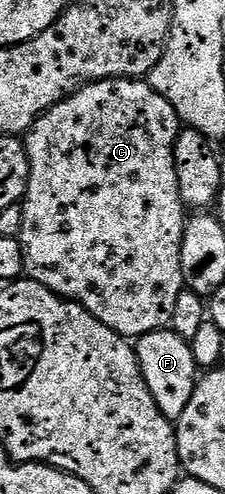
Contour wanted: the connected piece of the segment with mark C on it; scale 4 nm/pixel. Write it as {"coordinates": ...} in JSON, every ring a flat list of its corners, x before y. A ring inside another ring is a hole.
{"coordinates":[[103,78,100,82,92,82,89,86,75,90,73,94,51,106,43,116,36,119,36,123,23,139,24,150,28,153,28,187,24,189,24,211,20,214,18,237,24,249,27,277,50,288,61,298,77,302,79,306,86,308,86,312,90,312,90,316,102,320,106,328,129,340,138,340,144,334,165,329,174,316,174,304,177,303,178,296,186,289,180,263,186,207,178,192,178,172,174,164,176,137,181,129,182,123,174,108,147,81,135,78]]}

